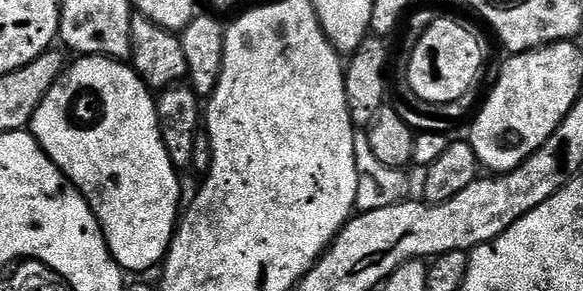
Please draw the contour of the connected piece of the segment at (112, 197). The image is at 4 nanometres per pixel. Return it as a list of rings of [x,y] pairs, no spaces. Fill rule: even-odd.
[[[81,56],[76,61],[74,66],[72,63],[57,79],[51,92],[43,96],[39,108],[35,108],[31,123],[33,139],[41,145],[46,156],[64,172],[67,181],[87,200],[91,212],[101,226],[107,248],[113,259],[121,265],[122,271],[160,267],[169,252],[173,232],[177,229],[180,194],[179,171],[171,156],[167,156],[167,148],[159,132],[154,95],[132,65],[124,61],[100,56]],[[84,90],[97,94],[101,101],[101,119],[86,130],[77,130],[76,124],[69,119],[69,113],[73,110],[73,101],[77,94]]]

